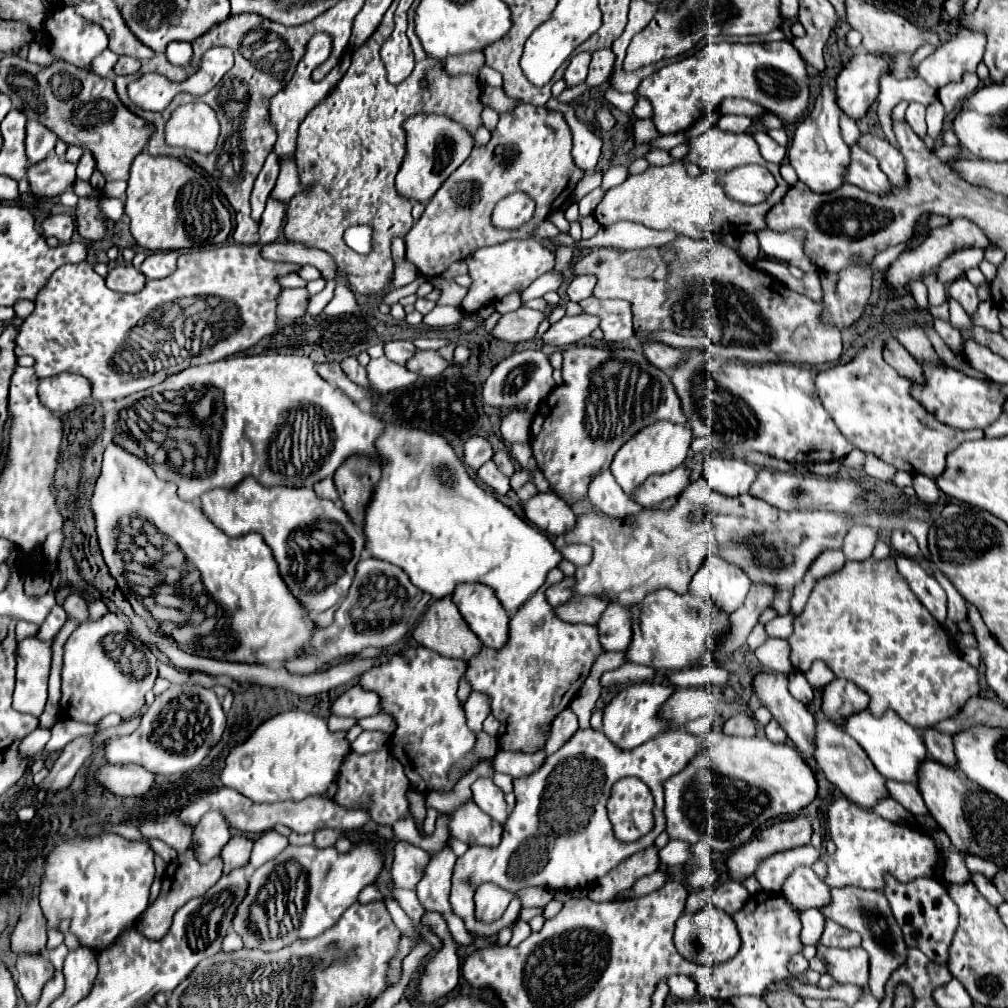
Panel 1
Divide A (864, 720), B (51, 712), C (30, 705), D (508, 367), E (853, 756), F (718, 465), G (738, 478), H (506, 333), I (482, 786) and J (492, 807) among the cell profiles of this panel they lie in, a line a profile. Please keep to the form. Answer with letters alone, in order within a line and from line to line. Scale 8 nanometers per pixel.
A
B
C
D
E
F G
H
I J

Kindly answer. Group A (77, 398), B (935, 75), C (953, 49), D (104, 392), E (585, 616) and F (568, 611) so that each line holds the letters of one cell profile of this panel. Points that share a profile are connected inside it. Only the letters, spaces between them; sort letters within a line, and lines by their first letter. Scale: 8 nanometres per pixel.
A
B C
D
E F

